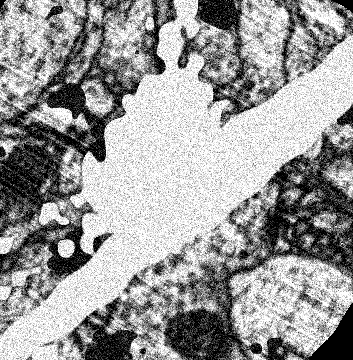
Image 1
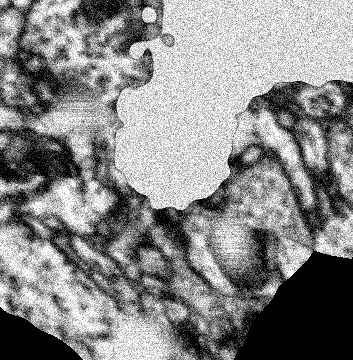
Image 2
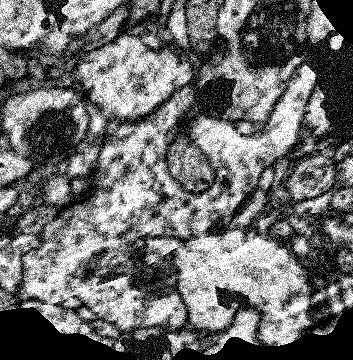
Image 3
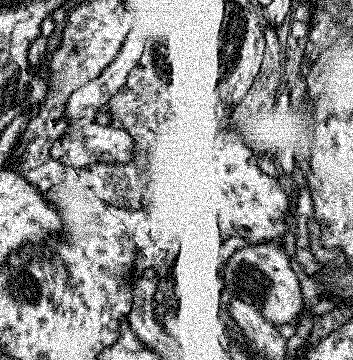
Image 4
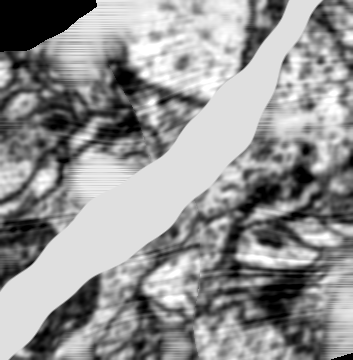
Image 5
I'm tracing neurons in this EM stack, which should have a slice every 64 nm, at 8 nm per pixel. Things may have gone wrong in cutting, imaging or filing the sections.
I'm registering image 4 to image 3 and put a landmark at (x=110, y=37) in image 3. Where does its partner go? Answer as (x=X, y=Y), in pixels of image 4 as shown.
(x=293, y=200)

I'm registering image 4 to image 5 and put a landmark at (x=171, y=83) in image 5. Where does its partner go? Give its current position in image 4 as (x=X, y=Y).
(x=28, y=188)

